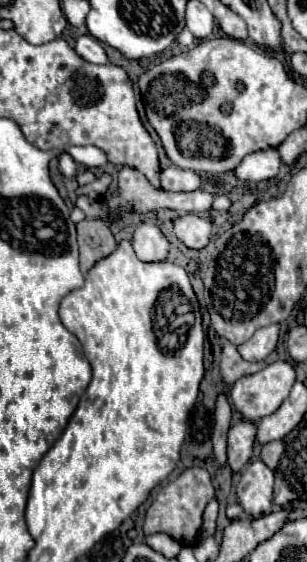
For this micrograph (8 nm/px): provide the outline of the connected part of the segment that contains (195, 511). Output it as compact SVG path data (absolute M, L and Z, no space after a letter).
M195 466L195 468L185 470L177 480L163 486L159 490L159 494L155 496L155 500L149 506L147 516L145 516L145 524L143 524L145 536L163 532L163 534L171 536L173 540L177 540L179 544L195 546L199 540L199 534L201 534L201 526L203 526L203 510L213 496L215 496L215 490L211 484L211 476L205 468Z

